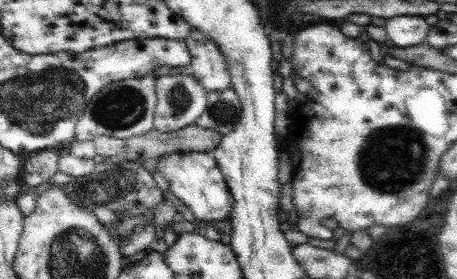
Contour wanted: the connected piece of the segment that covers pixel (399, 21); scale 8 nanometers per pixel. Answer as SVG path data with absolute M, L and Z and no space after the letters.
M398 16L386 20L388 43L398 48L411 48L426 43L429 24L424 17Z

